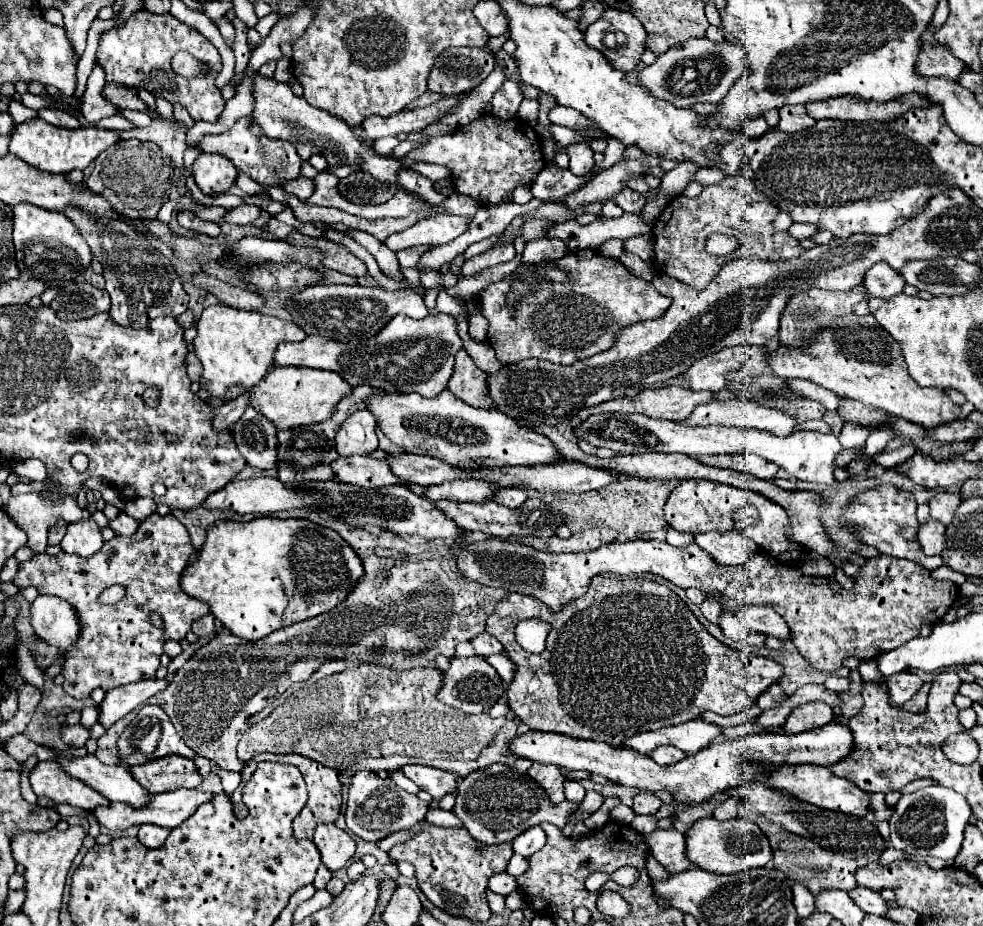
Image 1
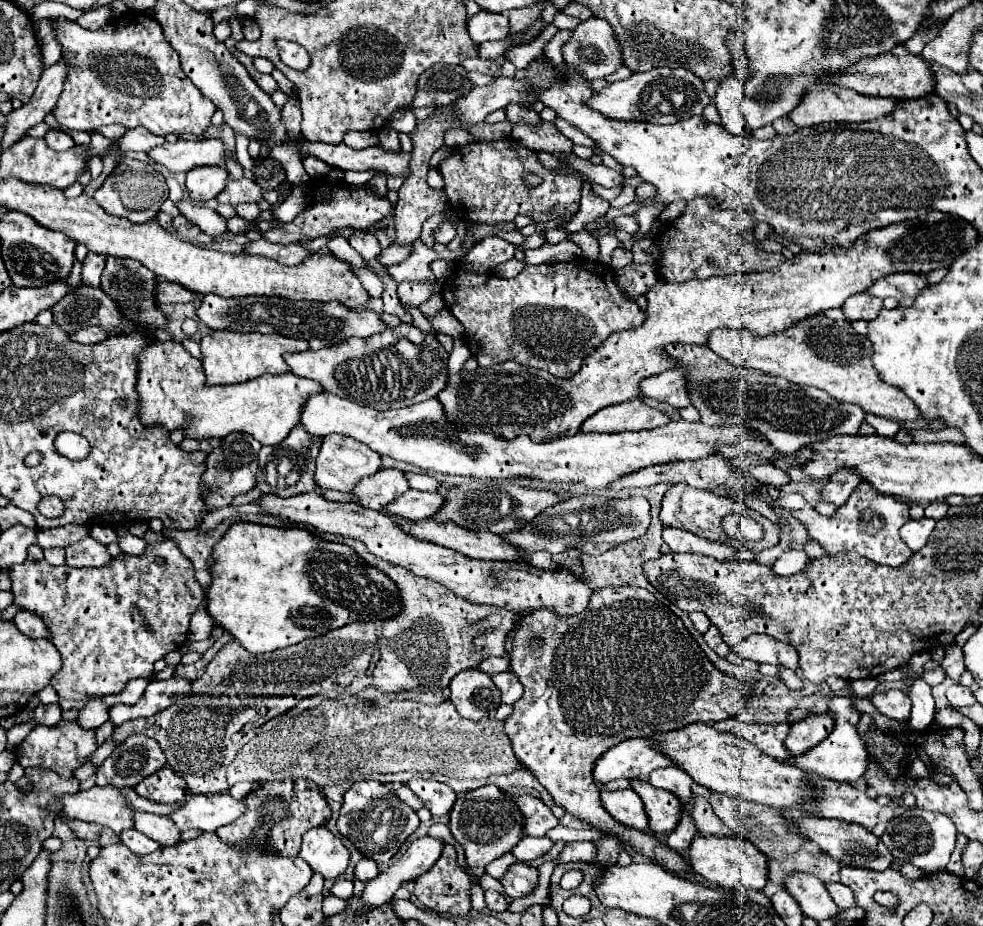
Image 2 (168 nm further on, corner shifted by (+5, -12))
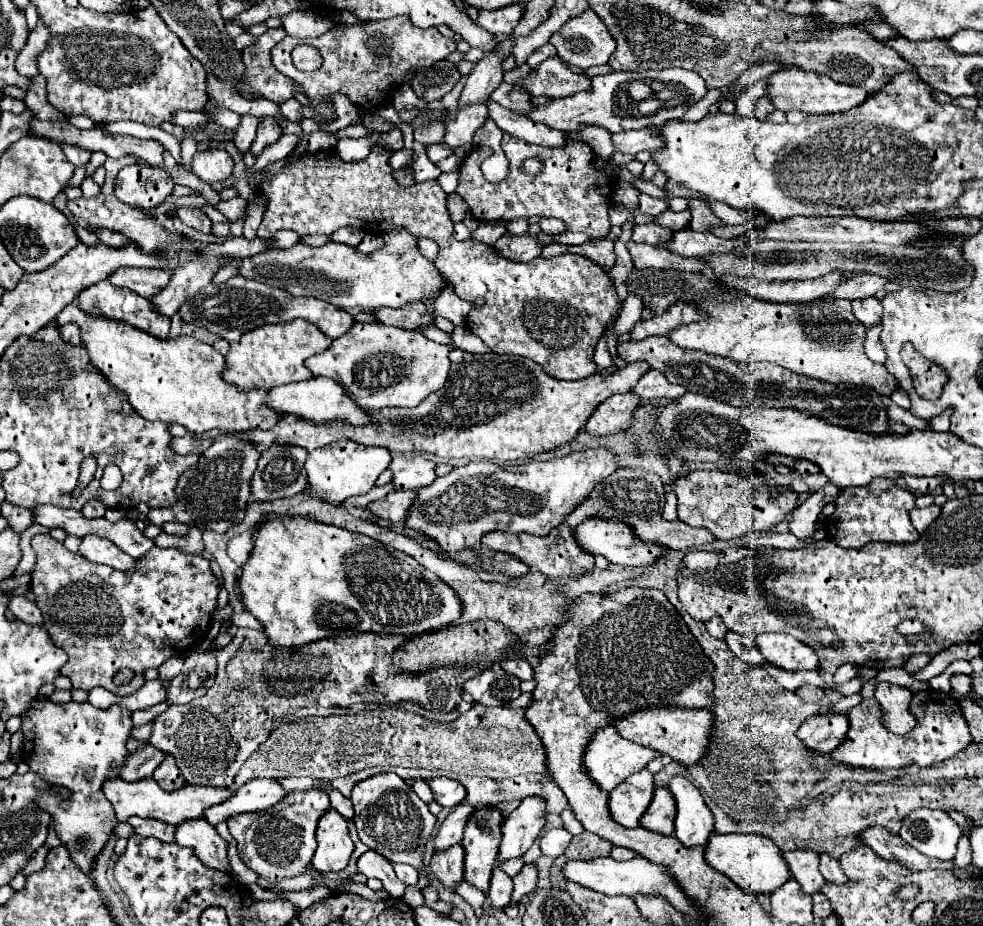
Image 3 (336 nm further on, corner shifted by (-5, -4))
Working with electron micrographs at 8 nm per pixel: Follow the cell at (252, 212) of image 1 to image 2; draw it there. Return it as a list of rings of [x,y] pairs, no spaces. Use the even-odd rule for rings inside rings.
[[[183,202],[179,206],[179,210],[181,210],[181,214],[187,220],[191,220],[193,224],[197,224],[205,234],[209,234],[213,238],[221,238],[227,232],[227,220],[219,212],[215,212],[211,208],[195,206],[191,202]]]

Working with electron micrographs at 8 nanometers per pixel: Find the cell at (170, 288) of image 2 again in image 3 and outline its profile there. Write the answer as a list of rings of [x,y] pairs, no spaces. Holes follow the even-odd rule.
[[[117,268],[107,280],[115,284],[115,288],[129,288],[131,292],[151,298],[161,288],[167,286],[173,270],[149,270],[149,268]]]

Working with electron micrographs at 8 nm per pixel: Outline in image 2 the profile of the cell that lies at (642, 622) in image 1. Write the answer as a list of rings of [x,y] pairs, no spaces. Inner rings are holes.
[[[609,586],[595,590],[589,606],[571,618],[553,616],[549,610],[529,612],[517,618],[517,630],[513,632],[511,642],[511,672],[517,674],[525,690],[505,720],[505,732],[513,744],[517,760],[535,774],[541,786],[553,796],[555,804],[563,806],[567,812],[603,830],[613,830],[609,834],[629,840],[637,852],[651,856],[669,872],[689,868],[687,858],[659,842],[659,838],[639,830],[621,828],[621,824],[605,812],[599,800],[599,790],[593,784],[593,764],[597,764],[597,756],[601,756],[605,748],[613,748],[613,744],[619,744],[621,740],[649,738],[657,732],[671,732],[695,722],[709,724],[737,716],[745,708],[745,696],[749,696],[753,688],[735,676],[717,670],[693,640],[681,618],[651,592],[637,586]],[[533,636],[543,638],[539,650],[529,648]]]

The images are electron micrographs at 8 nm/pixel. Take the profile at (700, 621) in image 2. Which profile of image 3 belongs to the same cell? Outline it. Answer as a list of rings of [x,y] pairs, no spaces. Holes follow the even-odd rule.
[[[713,618],[709,624],[705,624],[705,628],[707,628],[707,632],[709,632],[713,638],[719,638],[719,640],[723,640],[725,634],[727,634],[727,626],[725,626],[723,620],[719,620],[719,618]]]

